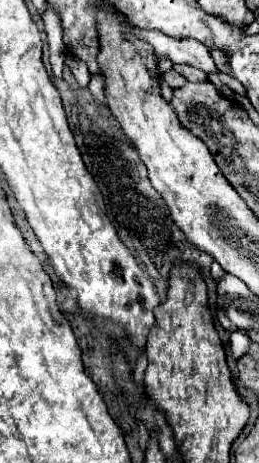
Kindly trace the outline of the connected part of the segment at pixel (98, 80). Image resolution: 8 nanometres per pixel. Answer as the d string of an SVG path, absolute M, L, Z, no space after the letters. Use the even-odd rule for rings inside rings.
M91 74L91 82L89 82L87 88L89 88L89 92L91 92L99 102L107 104L107 102L105 102L105 80L103 80L101 74Z

